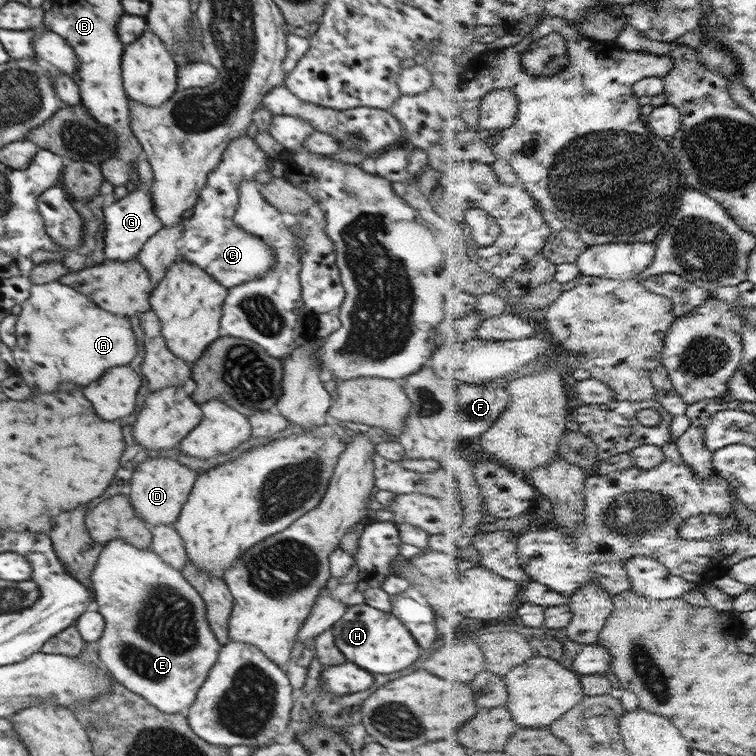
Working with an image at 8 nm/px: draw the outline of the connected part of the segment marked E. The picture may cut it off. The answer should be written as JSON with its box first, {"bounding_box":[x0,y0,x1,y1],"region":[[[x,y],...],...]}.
{"bounding_box":[90,538,221,716],"region":[[[112,538],[103,546],[90,578],[95,592],[94,608],[105,620],[102,636],[98,639],[99,659],[109,674],[156,709],[186,716],[221,649],[206,620],[206,608],[200,594],[180,570],[174,570],[150,547],[140,550],[120,538]]]}

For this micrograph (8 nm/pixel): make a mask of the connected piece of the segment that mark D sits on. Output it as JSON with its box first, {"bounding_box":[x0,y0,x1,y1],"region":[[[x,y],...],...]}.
{"bounding_box":[129,455,197,527],"region":[[[152,455],[142,459],[131,478],[129,498],[134,514],[150,527],[175,523],[188,500],[197,476],[197,472],[168,458]]]}

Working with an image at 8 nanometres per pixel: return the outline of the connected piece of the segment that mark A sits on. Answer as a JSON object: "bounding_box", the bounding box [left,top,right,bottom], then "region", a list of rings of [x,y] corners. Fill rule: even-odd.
{"bounding_box":[11,281,138,393],"region":[[[52,281],[41,285],[32,285],[30,288],[30,296],[21,304],[22,311],[17,316],[17,323],[15,327],[15,334],[17,339],[16,346],[11,350],[13,355],[13,360],[15,361],[15,366],[17,374],[22,377],[24,384],[31,389],[32,392],[39,391],[42,393],[54,393],[61,388],[61,385],[66,385],[73,383],[74,385],[87,386],[90,382],[98,380],[102,374],[106,373],[108,368],[129,366],[131,362],[134,361],[136,357],[138,346],[136,345],[136,338],[134,332],[132,331],[131,324],[128,317],[118,316],[118,314],[112,314],[106,310],[100,310],[94,302],[88,302],[88,298],[84,294],[80,294],[80,291],[74,290],[72,286],[66,286],[64,283],[58,281]]]}

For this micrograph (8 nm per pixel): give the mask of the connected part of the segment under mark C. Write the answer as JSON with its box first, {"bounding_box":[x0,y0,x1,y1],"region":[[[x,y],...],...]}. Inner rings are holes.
{"bounding_box":[180,134,276,289],"region":[[[247,134],[230,141],[216,169],[208,173],[206,184],[200,190],[196,204],[191,208],[192,216],[182,219],[184,231],[180,240],[180,257],[199,266],[227,289],[262,278],[276,264],[272,245],[247,233],[233,221],[239,204],[240,182],[255,182],[259,175],[268,176],[265,170],[268,168],[266,156],[256,145],[254,138],[251,139]]]}

